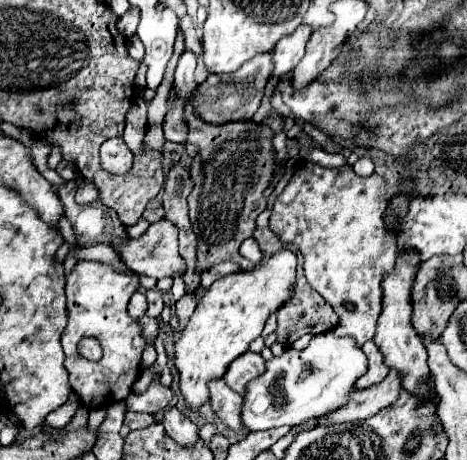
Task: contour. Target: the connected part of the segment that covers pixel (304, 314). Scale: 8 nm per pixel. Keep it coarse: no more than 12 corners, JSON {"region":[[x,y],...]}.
{"region":[[302,259],[292,297],[276,311],[278,343],[320,335],[338,315],[304,277]]}

